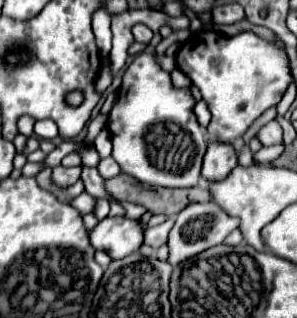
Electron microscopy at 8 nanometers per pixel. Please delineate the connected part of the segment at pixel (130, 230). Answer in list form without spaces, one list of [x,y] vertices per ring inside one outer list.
[[[106,217],[90,233],[94,249],[106,251],[112,259],[124,259],[138,253],[144,245],[144,229],[128,217]]]

